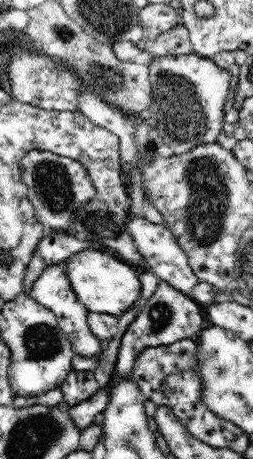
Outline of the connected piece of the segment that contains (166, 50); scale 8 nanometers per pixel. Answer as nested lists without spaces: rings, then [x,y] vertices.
[[[176,24],[149,43],[146,63],[152,63],[154,58],[159,58],[163,55],[188,55],[192,54],[193,51],[194,48],[189,38],[189,31],[185,26]]]

